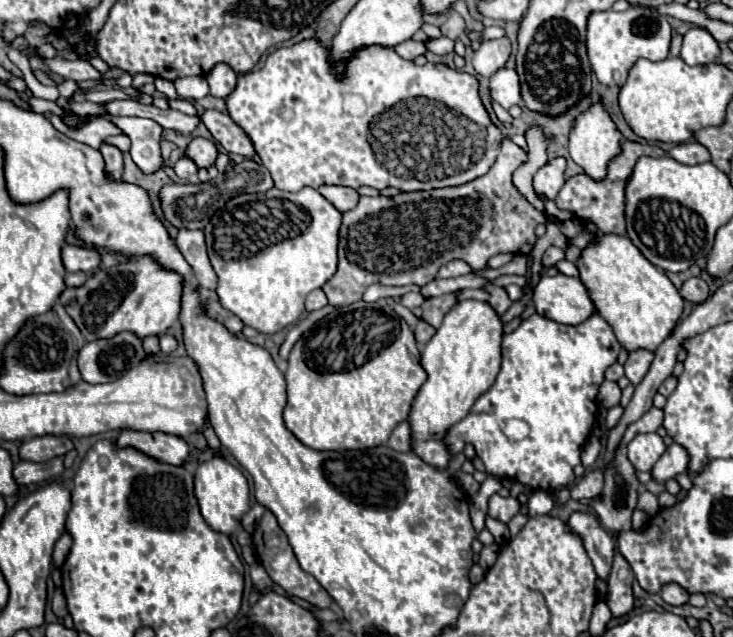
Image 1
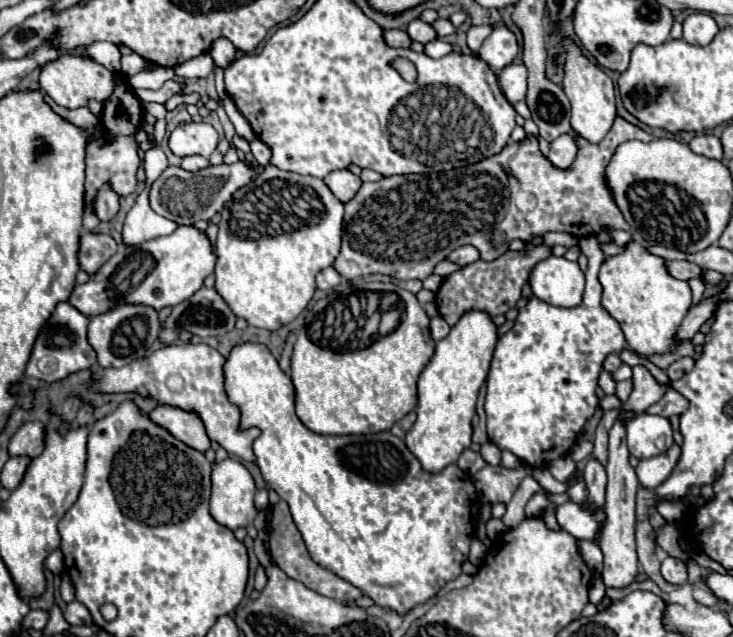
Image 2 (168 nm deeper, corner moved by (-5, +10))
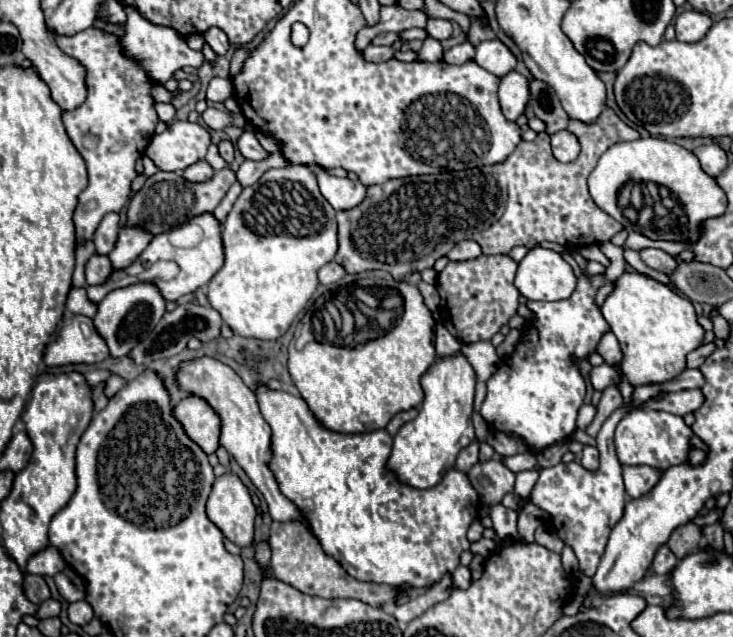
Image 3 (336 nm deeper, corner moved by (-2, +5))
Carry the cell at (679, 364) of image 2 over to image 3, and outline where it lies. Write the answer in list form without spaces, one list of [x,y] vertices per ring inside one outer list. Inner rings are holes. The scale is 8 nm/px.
[[[705,343],[705,345],[699,345],[695,351],[691,351],[689,355],[687,355],[687,367],[689,369],[693,369],[693,367],[701,367],[703,365],[703,361],[715,351],[717,347],[715,347],[715,343]]]

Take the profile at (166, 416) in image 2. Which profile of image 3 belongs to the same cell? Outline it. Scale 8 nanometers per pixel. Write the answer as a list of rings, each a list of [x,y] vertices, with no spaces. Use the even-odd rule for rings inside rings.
[[[197,395],[185,397],[175,407],[175,417],[183,423],[187,435],[209,455],[219,449],[221,417],[217,411]]]

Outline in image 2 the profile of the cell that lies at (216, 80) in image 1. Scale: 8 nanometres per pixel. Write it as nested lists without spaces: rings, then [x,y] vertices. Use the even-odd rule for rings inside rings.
[[[218,38],[218,42],[214,42],[214,46],[210,48],[210,56],[218,68],[226,70],[236,60],[236,48],[230,40]]]

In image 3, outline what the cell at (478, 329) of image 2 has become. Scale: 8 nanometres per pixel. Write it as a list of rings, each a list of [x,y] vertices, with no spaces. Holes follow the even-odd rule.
[[[459,353],[451,359],[439,359],[421,379],[425,401],[419,407],[419,415],[413,421],[407,421],[401,425],[401,429],[393,437],[393,449],[387,459],[387,469],[397,475],[397,479],[409,487],[415,489],[429,489],[441,483],[447,471],[455,467],[455,459],[463,447],[467,447],[475,439],[475,431],[471,425],[471,413],[473,413],[473,395],[475,395],[475,371],[469,365],[469,361]]]

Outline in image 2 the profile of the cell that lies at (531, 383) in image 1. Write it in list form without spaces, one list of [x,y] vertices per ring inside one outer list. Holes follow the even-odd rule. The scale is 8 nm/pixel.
[[[596,236],[578,238],[578,246],[582,254],[588,258],[586,270],[586,292],[584,300],[576,308],[554,308],[538,298],[530,298],[530,302],[518,312],[518,318],[496,346],[494,360],[490,366],[490,374],[486,378],[486,426],[488,438],[500,448],[510,450],[520,462],[530,468],[550,466],[552,460],[562,458],[570,452],[574,438],[584,428],[586,420],[592,418],[598,406],[598,374],[608,354],[622,352],[628,348],[628,342],[620,330],[620,324],[602,308],[600,294],[602,286],[598,282],[598,270],[604,262],[604,254],[598,246]]]

